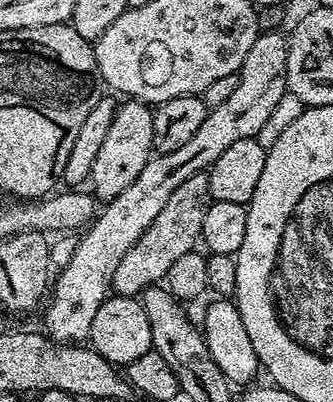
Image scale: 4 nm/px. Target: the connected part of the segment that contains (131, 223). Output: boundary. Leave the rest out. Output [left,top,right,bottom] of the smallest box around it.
[43,29,288,344]

